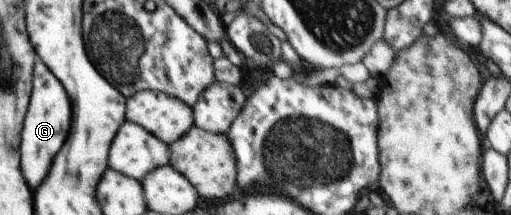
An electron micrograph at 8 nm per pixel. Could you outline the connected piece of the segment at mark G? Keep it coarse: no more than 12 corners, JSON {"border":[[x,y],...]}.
{"border":[[36,60],[21,132],[21,171],[34,192],[67,141],[72,106]]}

